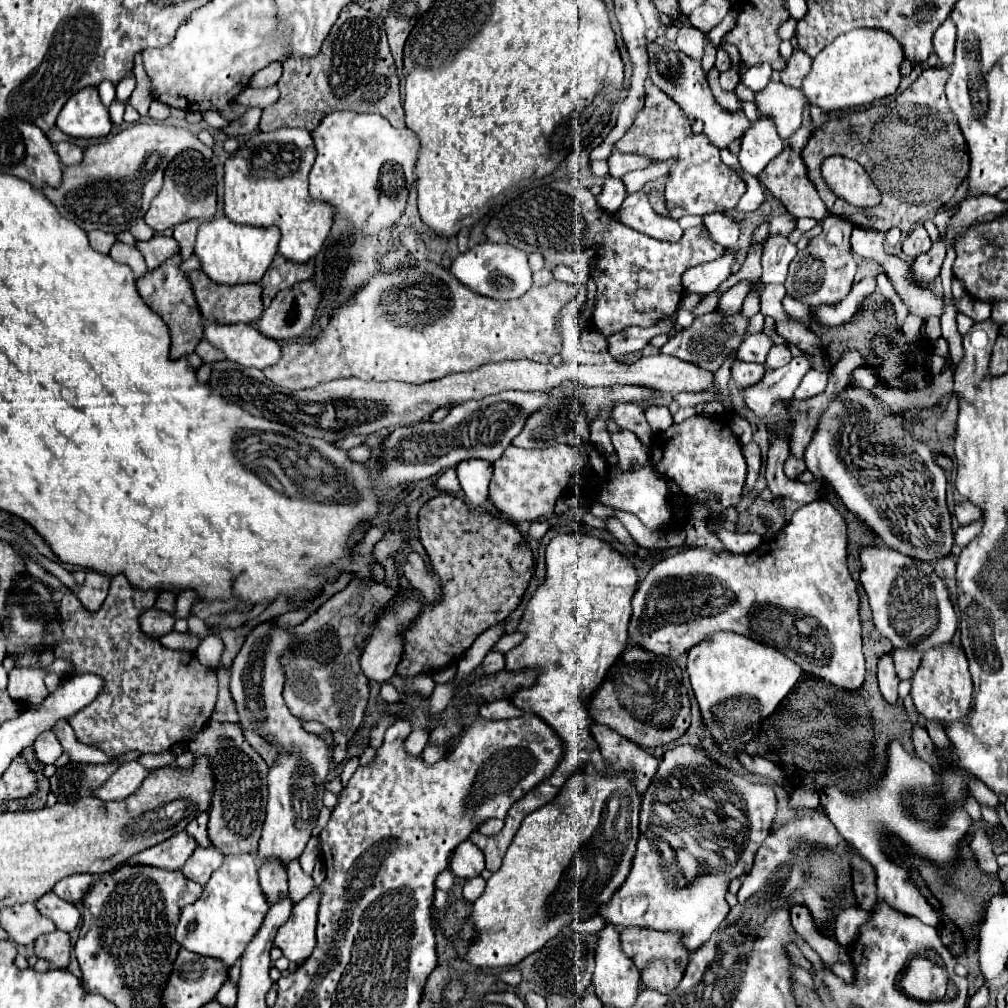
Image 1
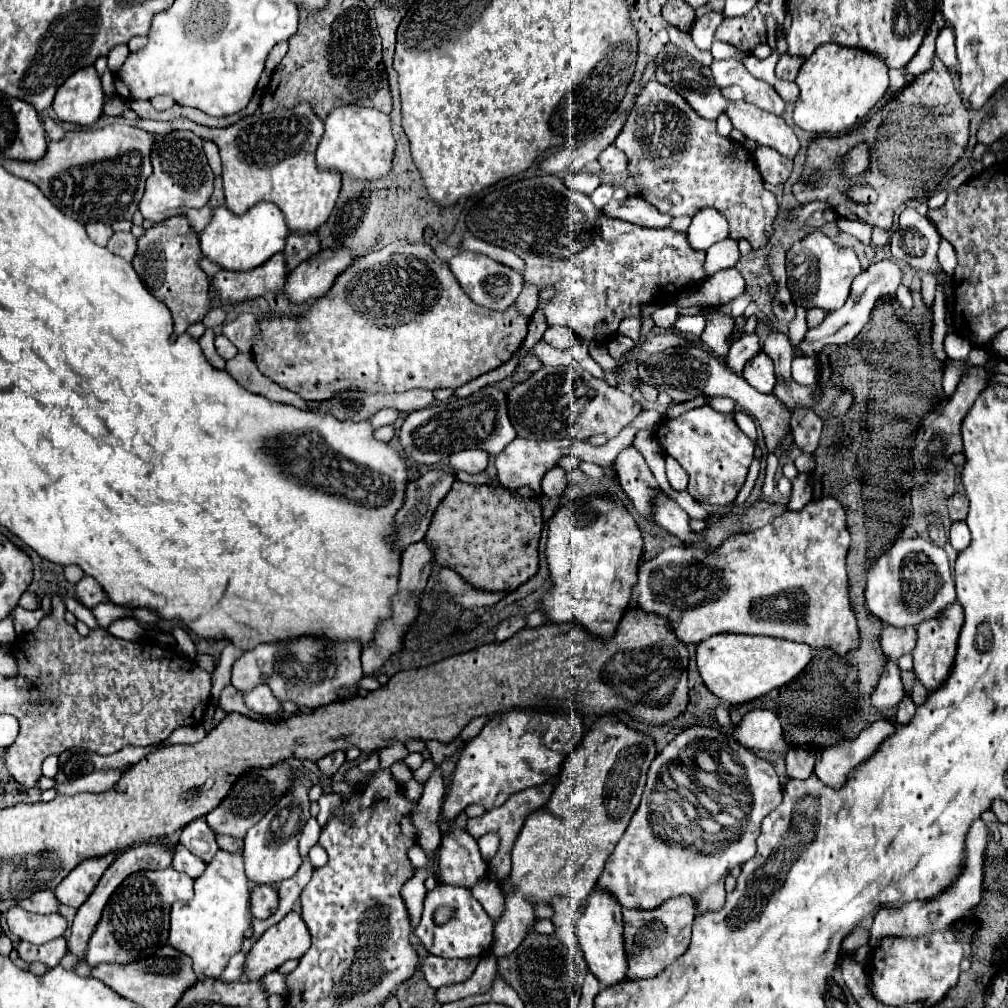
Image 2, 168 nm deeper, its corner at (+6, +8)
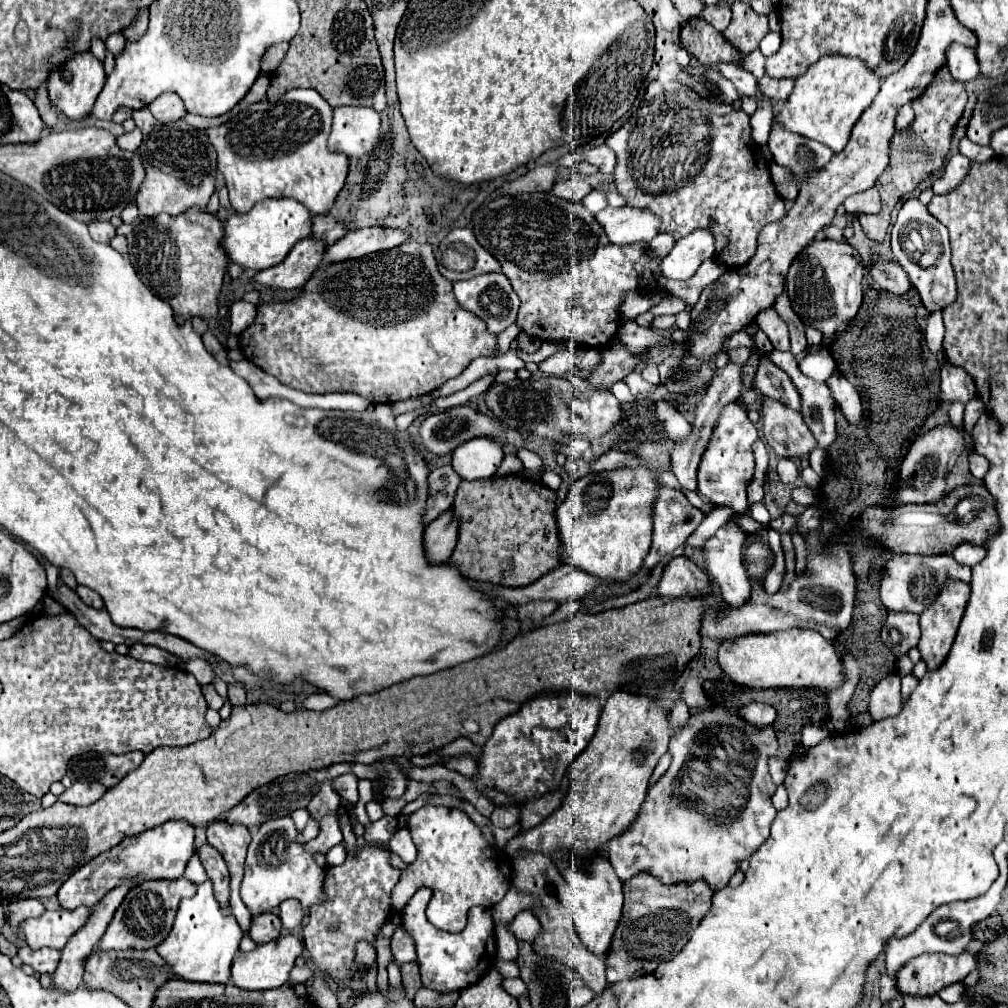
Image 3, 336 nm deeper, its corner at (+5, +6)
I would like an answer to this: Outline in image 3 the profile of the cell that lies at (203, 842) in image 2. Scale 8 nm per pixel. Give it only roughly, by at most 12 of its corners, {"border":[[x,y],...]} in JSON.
{"border":[[209,842],[199,856],[219,904],[229,904],[229,872]]}

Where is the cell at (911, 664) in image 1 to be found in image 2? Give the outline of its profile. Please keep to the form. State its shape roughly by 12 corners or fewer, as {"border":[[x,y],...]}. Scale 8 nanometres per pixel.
{"border":[[882,628],[880,646],[890,660],[898,660],[916,646],[916,628]]}

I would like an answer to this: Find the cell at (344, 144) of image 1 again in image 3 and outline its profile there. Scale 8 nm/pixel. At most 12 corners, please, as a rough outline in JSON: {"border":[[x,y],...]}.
{"border":[[341,106],[329,150],[361,158],[381,140],[373,108]]}

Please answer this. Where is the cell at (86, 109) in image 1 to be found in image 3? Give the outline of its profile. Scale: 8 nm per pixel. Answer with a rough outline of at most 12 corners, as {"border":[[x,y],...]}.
{"border":[[77,54],[49,76],[51,104],[69,120],[91,114],[103,64]]}

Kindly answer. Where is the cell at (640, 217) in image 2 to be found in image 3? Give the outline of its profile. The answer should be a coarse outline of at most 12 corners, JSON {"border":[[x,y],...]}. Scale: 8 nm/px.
{"border":[[645,208],[597,216],[613,244],[651,242],[661,218]]}

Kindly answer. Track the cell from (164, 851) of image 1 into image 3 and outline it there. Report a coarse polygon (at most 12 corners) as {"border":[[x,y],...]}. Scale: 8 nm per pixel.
{"border":[[135,880],[115,886],[61,950],[57,988],[83,984],[85,960],[99,944]]}

